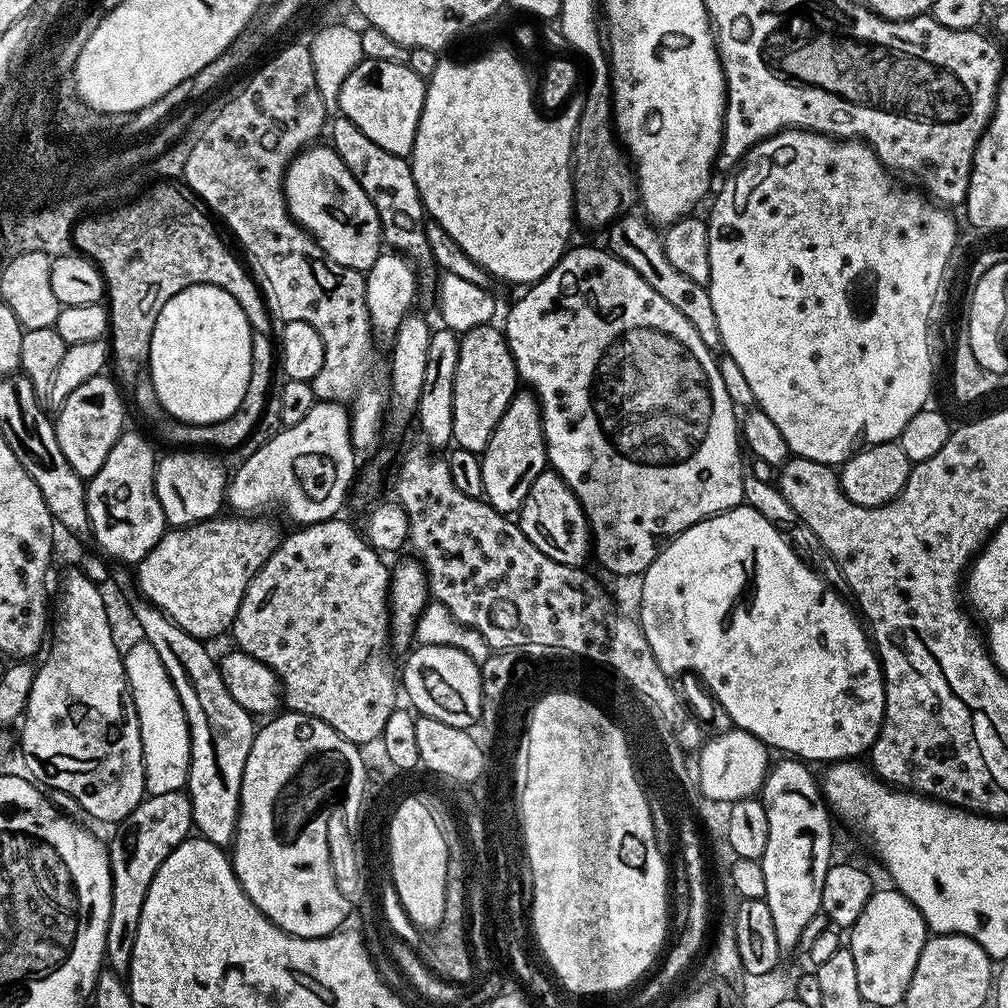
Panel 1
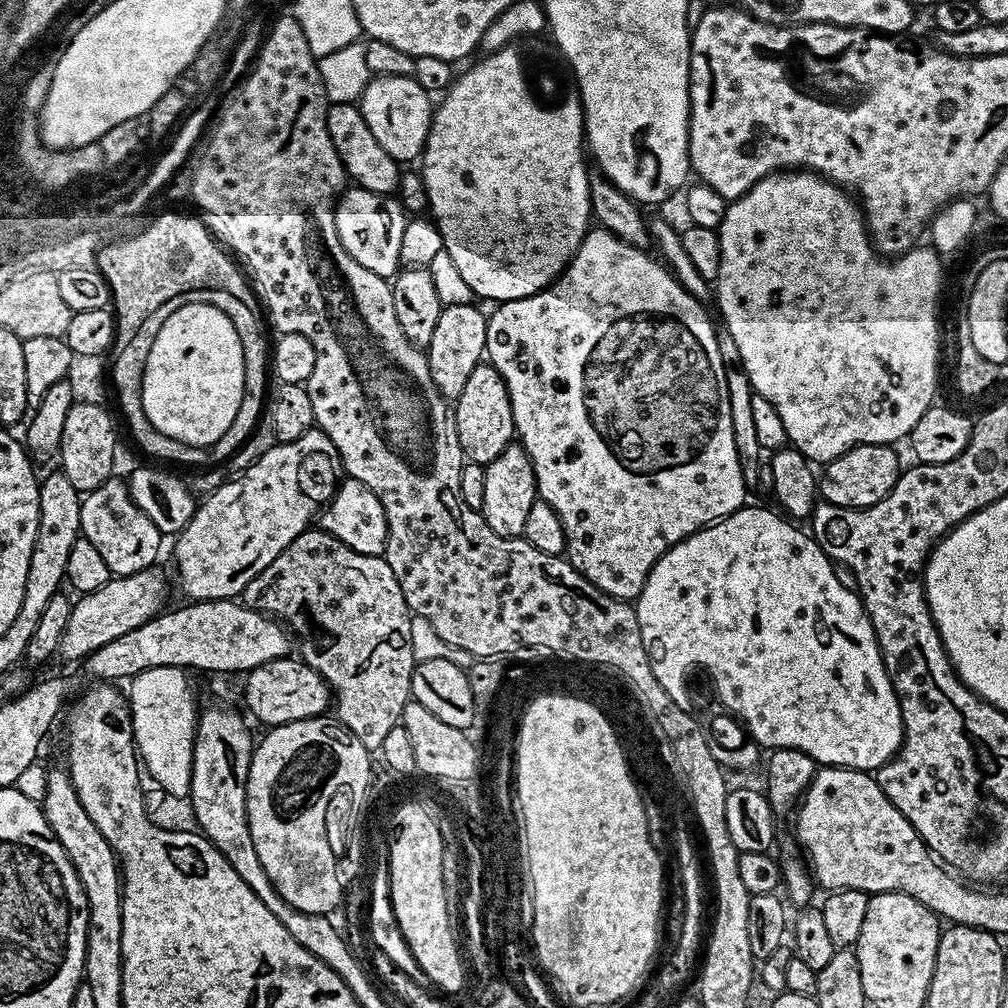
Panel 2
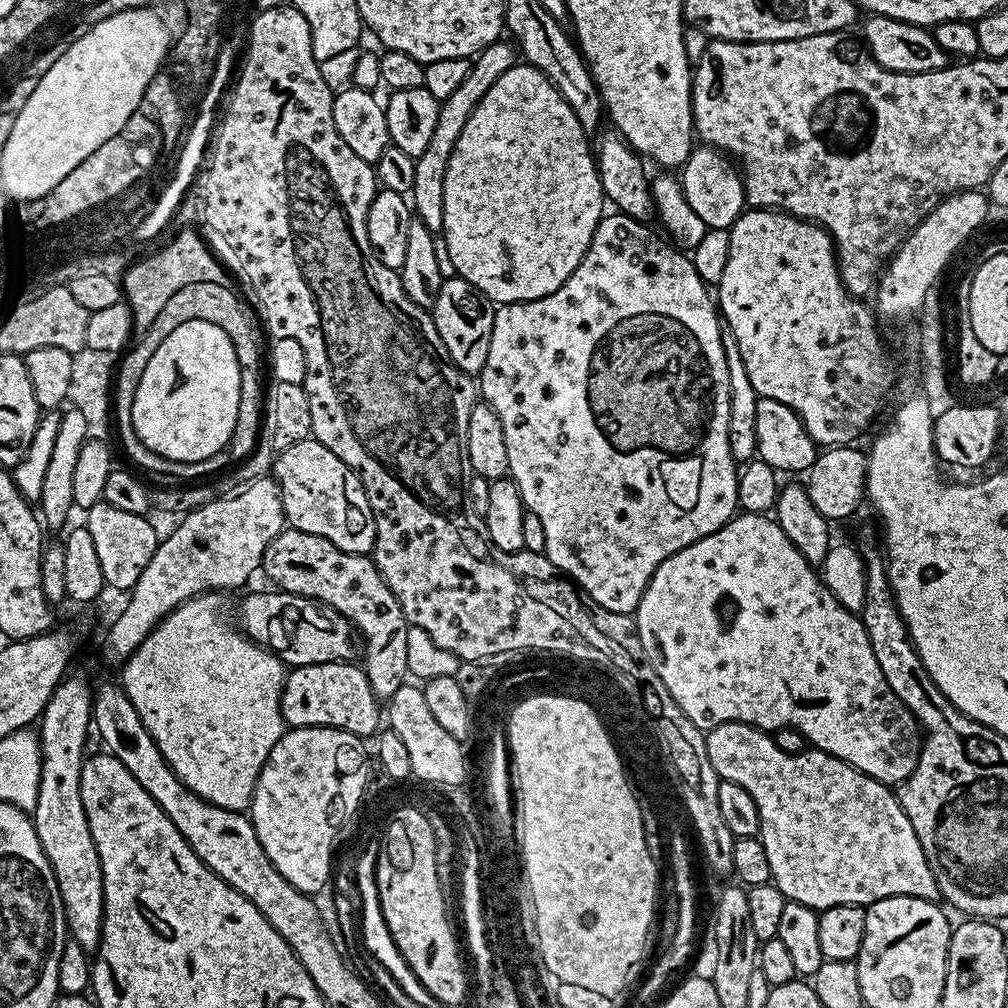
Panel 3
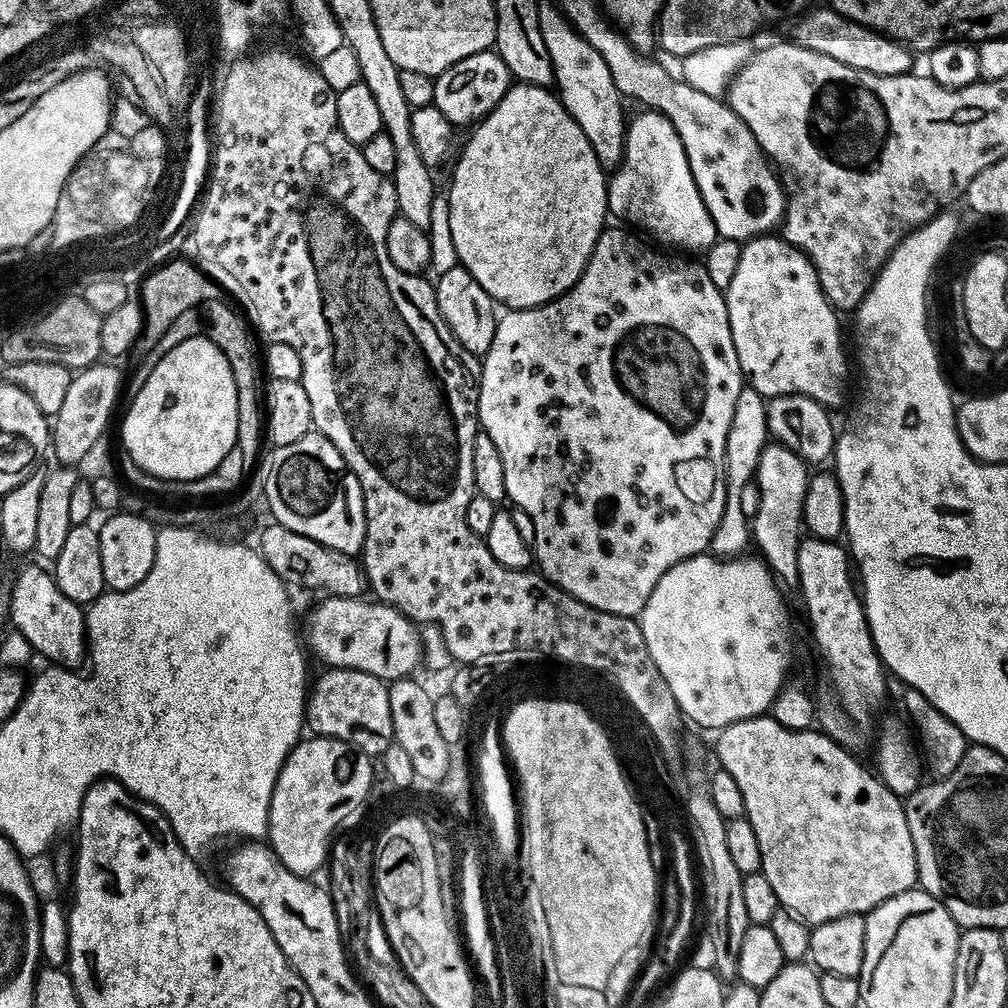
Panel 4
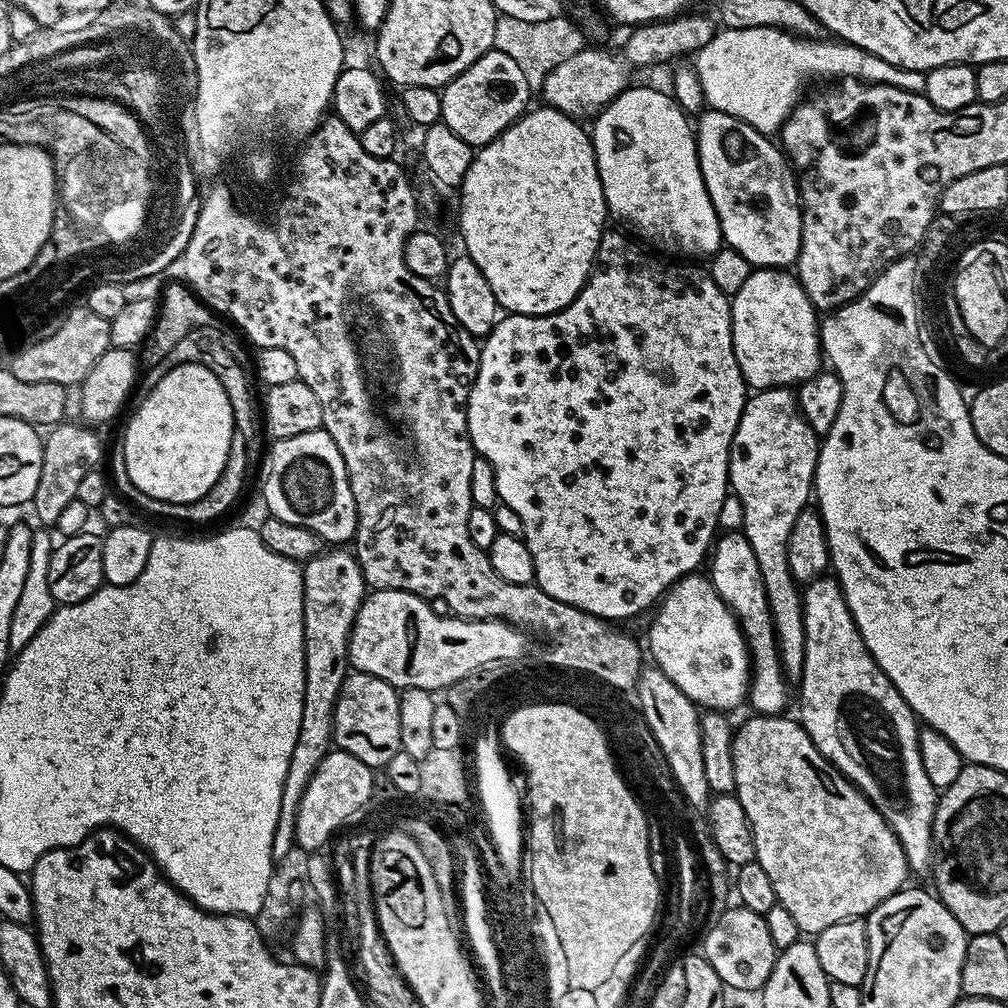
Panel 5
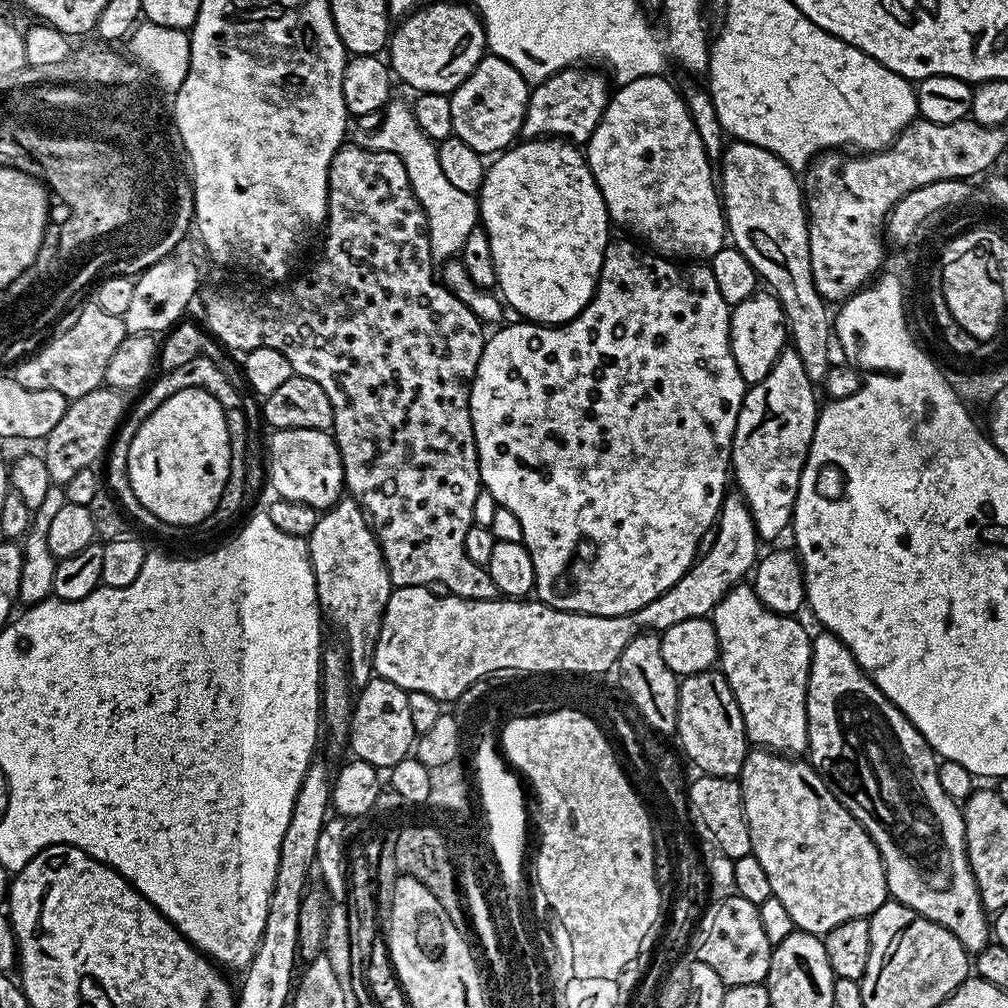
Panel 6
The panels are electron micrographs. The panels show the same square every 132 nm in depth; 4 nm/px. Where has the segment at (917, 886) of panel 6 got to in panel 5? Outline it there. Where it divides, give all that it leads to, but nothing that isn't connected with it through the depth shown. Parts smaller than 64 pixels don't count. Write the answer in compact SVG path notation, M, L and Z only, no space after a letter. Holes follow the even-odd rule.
M825 574L811 580L803 589L804 629L806 630L806 658L804 673L798 682L800 688L801 726L810 734L814 746L842 775L858 789L882 814L894 830L898 842L908 859L913 873L927 873L932 866L932 823L936 813L938 790L926 778L920 753L920 728L918 717L911 706L898 694L894 682L874 662L862 634L846 606L840 581Z

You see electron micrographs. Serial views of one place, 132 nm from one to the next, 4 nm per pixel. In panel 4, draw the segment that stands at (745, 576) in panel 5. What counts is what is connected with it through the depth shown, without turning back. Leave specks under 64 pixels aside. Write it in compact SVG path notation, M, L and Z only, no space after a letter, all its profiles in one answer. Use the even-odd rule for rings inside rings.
M745 386L740 389L738 402L734 402L734 418L730 418L730 430L726 430L726 454L724 455L726 502L722 510L722 518L718 522L718 526L712 535L712 543L710 545L711 555L721 558L735 558L737 556L743 556L749 551L750 545L753 543L752 529L750 527L749 517L744 516L742 512L741 493L747 484L755 481L758 458L768 443L770 443L768 434L768 406L765 397L760 396L758 390L754 390L751 386Z

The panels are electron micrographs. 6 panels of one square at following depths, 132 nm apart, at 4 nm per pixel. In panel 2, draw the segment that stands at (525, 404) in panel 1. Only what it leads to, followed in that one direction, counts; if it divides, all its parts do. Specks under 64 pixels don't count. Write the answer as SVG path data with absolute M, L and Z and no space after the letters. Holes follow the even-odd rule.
M513 442L494 458L494 462L483 465L484 485L480 488L479 511L484 520L499 536L519 537L526 526L526 518L530 514L532 505L538 499L536 491L536 475L534 466L526 454L526 450L518 442Z

